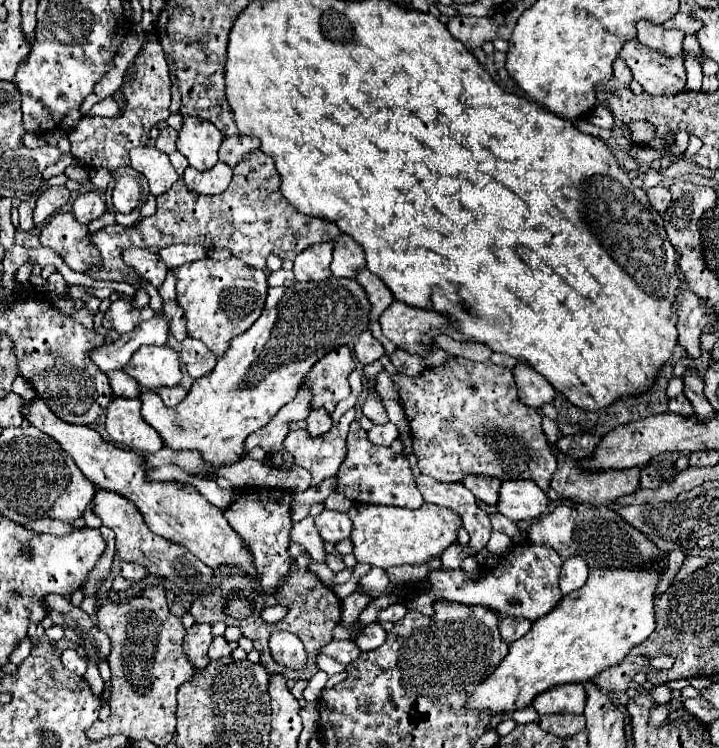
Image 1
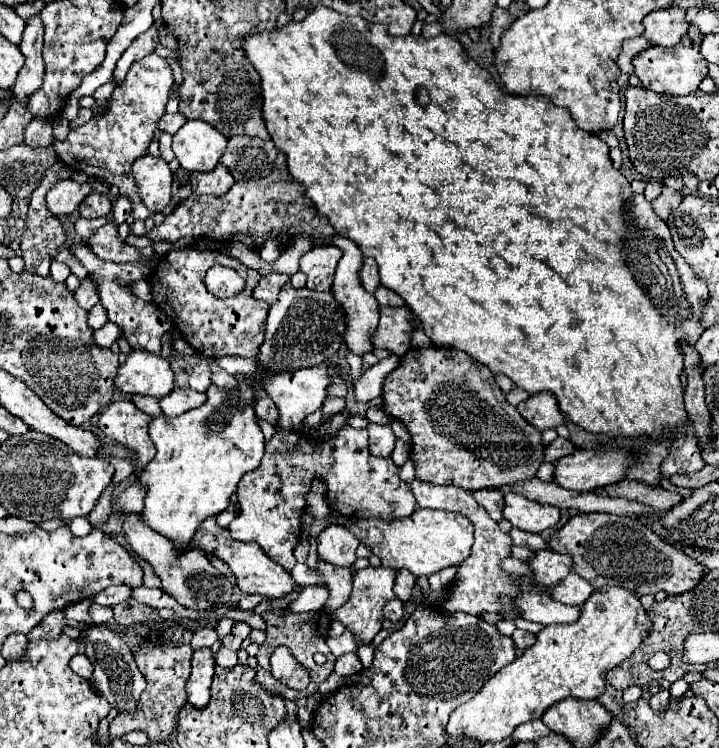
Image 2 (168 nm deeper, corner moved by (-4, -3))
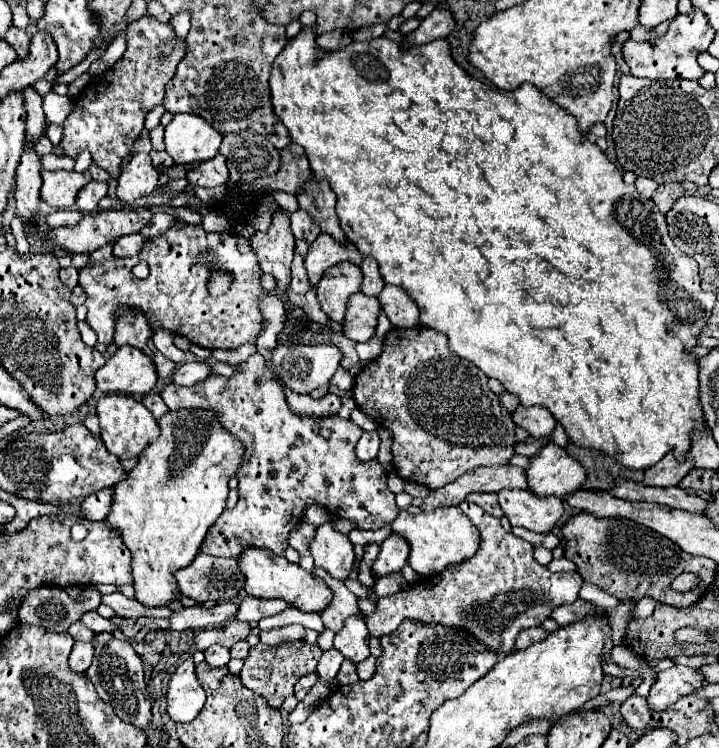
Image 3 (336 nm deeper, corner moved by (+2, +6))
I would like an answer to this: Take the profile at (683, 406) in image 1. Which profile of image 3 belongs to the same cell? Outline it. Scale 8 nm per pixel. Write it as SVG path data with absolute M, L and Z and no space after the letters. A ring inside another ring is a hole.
M667 453L657 465L645 471L643 485L651 487L673 487L677 485L689 471L693 469L693 461L687 455L685 461L675 461L673 453Z

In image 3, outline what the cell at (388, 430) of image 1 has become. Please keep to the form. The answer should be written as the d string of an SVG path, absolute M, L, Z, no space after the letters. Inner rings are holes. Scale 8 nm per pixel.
M363 433L361 439L355 445L355 455L359 455L361 461L371 461L377 457L379 451L379 437L377 433Z

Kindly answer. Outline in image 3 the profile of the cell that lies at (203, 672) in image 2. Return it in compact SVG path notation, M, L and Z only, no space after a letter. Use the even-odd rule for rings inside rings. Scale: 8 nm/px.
M185 659L169 681L167 715L175 723L193 721L205 705L205 691L197 681L193 659Z

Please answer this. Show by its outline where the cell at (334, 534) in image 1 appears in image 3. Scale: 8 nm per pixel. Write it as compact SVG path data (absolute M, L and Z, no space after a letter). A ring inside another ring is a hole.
M329 523L317 529L315 539L311 541L311 555L315 559L315 567L325 569L339 581L349 577L355 561L353 543L347 539L347 535L337 533Z

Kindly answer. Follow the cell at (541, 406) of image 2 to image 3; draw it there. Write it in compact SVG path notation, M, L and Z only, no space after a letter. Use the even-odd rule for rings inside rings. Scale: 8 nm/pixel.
M519 405L513 413L513 421L517 427L523 427L529 435L533 435L535 439L543 439L543 437L551 437L557 421L553 419L553 415L545 409L545 407L531 407L525 409L523 405Z

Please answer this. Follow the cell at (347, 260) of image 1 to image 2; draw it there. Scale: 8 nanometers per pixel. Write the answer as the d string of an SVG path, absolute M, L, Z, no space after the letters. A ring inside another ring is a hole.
M365 258L363 260L363 266L359 270L359 278L361 278L361 284L367 292L375 292L375 288L379 286L379 274L377 274L377 262L373 258Z

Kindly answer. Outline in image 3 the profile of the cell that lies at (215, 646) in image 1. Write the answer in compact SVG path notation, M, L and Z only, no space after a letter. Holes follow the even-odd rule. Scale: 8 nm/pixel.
M211 645L205 649L205 661L211 667L225 667L229 663L229 649L223 645Z

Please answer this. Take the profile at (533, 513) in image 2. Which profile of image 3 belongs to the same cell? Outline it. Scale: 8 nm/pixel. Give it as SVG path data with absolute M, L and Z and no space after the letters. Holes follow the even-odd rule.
M503 489L499 505L513 527L551 533L563 515L563 499L537 497L528 490Z

